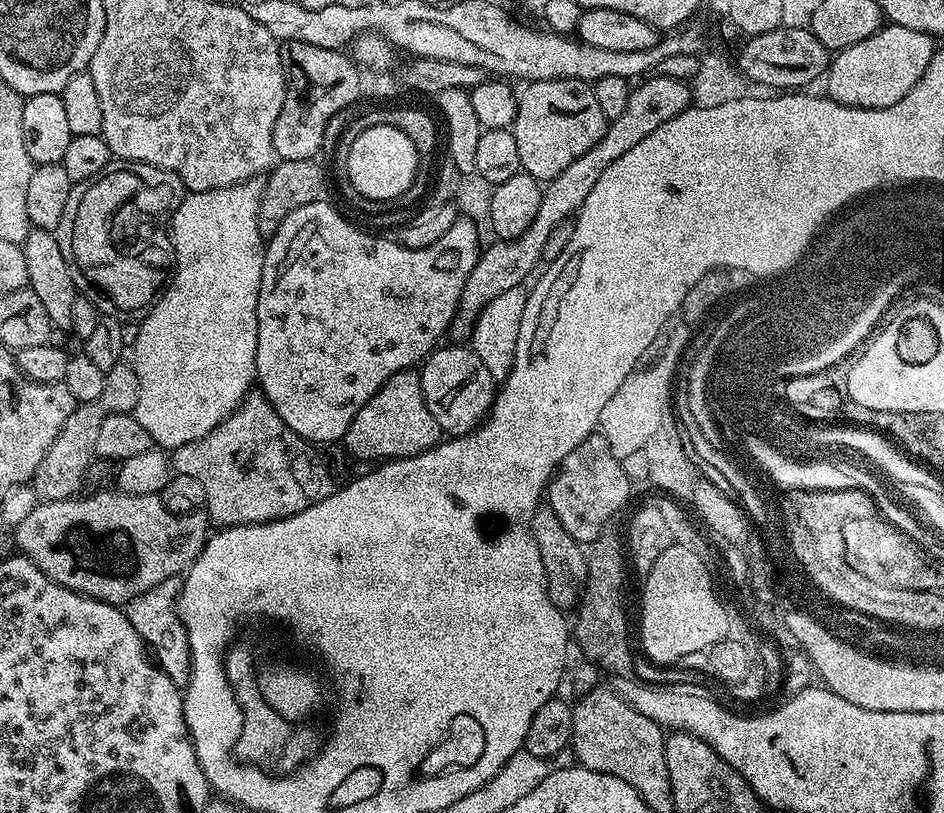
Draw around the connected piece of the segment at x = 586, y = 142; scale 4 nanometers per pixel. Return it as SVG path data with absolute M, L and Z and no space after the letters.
M534 80L518 96L518 114L511 130L518 142L523 171L547 182L562 174L574 158L582 158L602 138L606 121L594 98L592 84L583 80Z

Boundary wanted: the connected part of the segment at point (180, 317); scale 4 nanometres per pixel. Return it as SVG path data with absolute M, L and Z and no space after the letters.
M263 175L252 176L249 180L243 180L241 184L226 186L218 190L206 190L205 192L188 192L184 200L178 206L178 210L172 215L170 231L172 233L172 250L174 253L174 271L160 294L156 305L149 312L145 312L139 321L140 329L136 332L136 341L131 341L130 357L134 365L137 378L140 380L140 397L134 411L136 421L140 423L146 434L150 434L153 445L157 449L168 448L175 450L186 446L186 442L194 442L214 426L221 424L224 419L244 401L244 397L253 391L256 378L256 347L258 346L258 290L262 278L262 266L264 265L265 237L260 236L258 230L259 200L262 198L265 177Z

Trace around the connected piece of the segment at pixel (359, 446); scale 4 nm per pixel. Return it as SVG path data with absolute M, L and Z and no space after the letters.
M407 368L394 373L380 387L378 394L374 394L358 414L354 414L354 422L350 422L346 430L342 447L356 460L387 462L422 454L441 440L438 422L434 422L434 414L430 414L422 394L419 371Z

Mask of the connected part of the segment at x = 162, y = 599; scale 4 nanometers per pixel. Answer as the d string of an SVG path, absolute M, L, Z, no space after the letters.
M171 576L166 578L166 582L158 582L158 586L146 590L146 594L138 594L138 598L134 598L126 606L130 626L138 630L138 634L150 649L155 663L178 686L187 685L192 669L190 642L178 611L178 601L183 585L183 579L180 576Z

